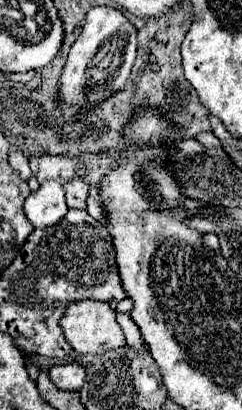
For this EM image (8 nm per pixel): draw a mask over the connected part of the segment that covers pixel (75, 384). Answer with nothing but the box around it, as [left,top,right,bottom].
[48,364,84,390]

